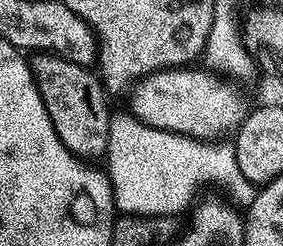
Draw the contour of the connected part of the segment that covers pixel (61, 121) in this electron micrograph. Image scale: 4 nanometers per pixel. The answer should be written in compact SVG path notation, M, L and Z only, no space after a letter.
M34 54L31 66L33 80L43 97L47 117L51 117L55 133L59 133L59 141L82 161L95 161L91 159L100 155L102 158L111 146L111 123L109 127L110 100L100 78L90 68L80 67L57 55Z

